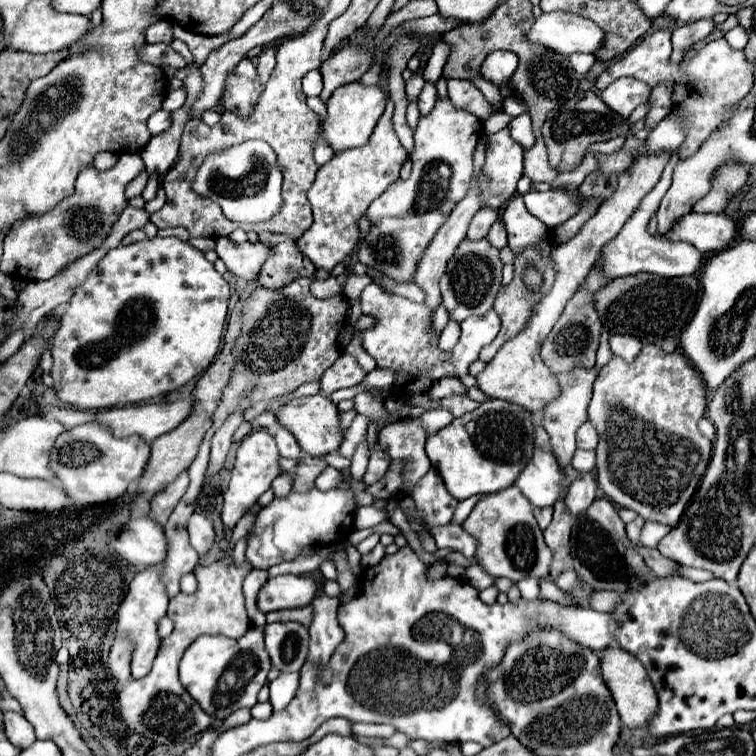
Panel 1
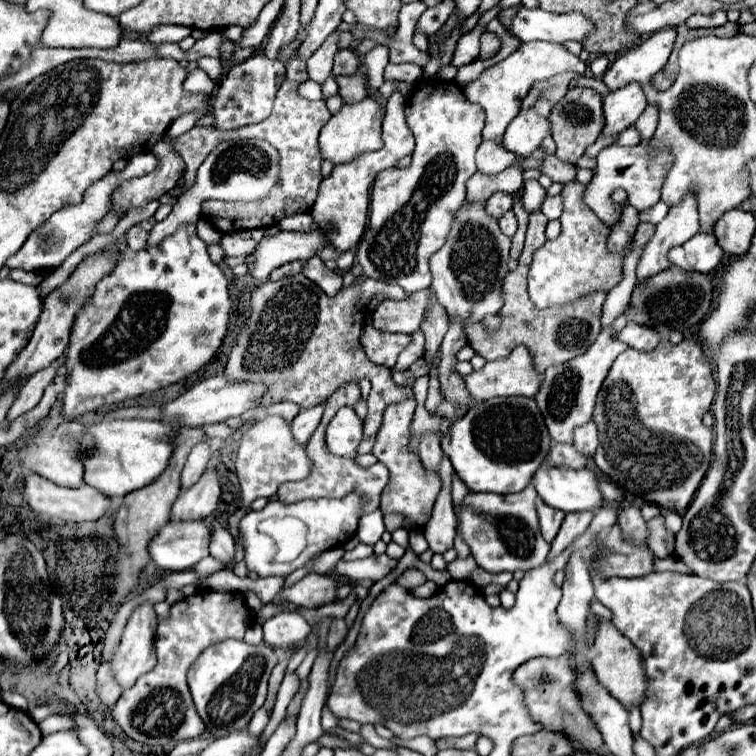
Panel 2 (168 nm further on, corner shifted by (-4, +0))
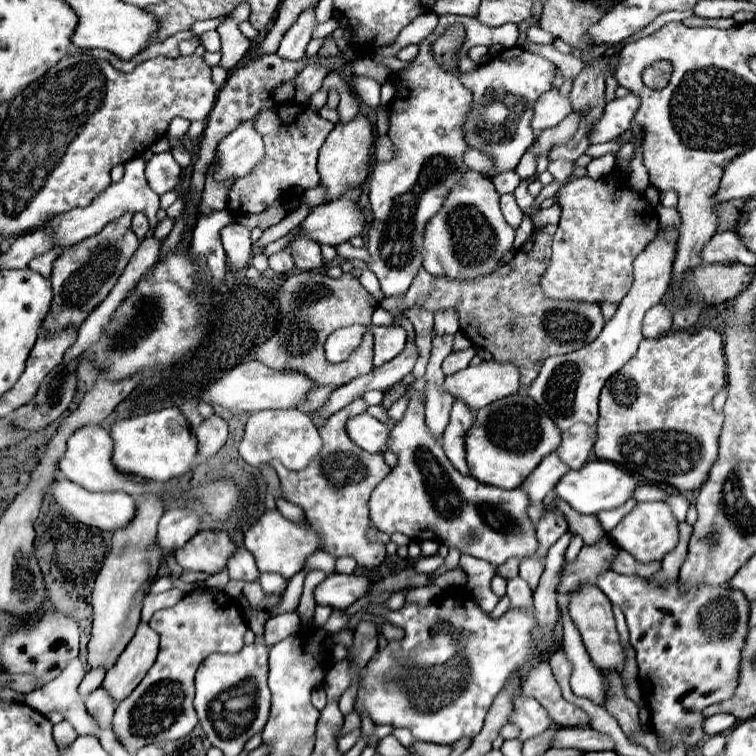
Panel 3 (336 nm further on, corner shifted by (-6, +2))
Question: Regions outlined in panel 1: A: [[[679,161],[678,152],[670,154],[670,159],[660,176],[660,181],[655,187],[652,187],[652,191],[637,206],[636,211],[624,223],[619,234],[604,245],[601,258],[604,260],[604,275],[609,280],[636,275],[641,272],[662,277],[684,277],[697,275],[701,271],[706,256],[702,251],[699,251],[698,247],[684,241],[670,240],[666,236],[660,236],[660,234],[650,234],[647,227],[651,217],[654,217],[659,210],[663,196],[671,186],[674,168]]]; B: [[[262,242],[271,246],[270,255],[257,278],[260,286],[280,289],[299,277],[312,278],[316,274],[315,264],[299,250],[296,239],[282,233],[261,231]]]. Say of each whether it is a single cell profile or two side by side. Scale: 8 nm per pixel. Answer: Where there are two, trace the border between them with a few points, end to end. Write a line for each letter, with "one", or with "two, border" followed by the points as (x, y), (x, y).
A: one
B: one

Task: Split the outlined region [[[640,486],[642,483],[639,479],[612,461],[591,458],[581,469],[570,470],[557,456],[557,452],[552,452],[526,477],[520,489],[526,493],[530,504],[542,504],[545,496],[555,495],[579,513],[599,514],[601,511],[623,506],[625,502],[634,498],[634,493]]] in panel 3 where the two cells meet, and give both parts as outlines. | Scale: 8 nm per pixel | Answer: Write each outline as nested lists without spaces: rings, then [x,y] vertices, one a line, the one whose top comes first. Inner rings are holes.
[[[557,452],[549,453],[526,477],[520,489],[526,493],[530,504],[542,504],[545,496],[554,495],[556,484],[569,471],[569,466],[561,461]]]
[[[591,458],[581,469],[570,470],[562,475],[556,484],[554,495],[569,503],[579,513],[599,514],[601,511],[623,506],[625,502],[634,498],[634,493],[640,486],[641,481],[631,473],[627,473],[626,469],[622,469],[612,461]]]

